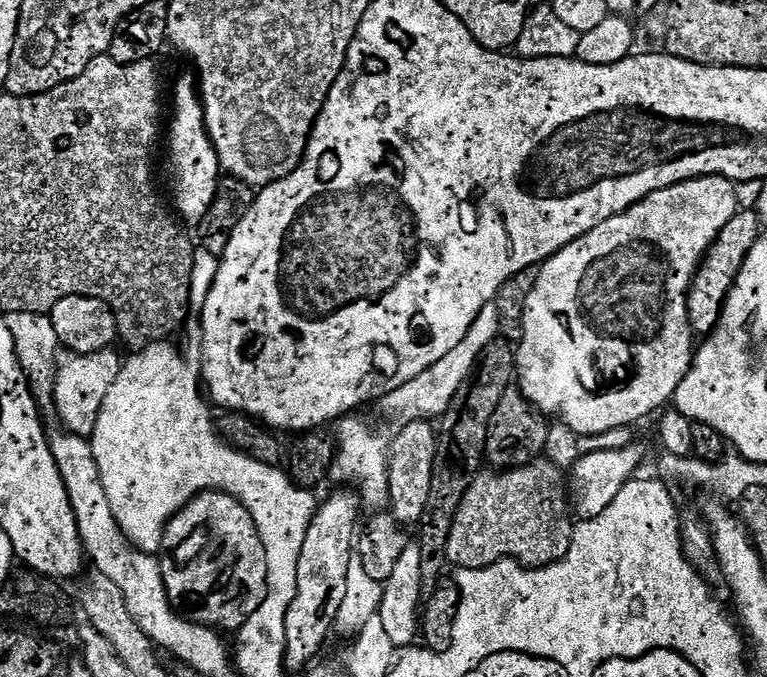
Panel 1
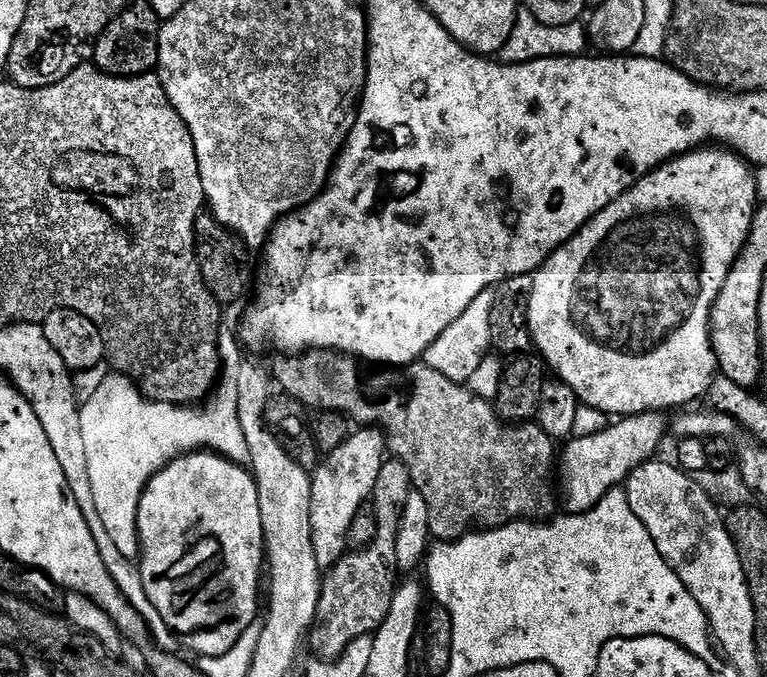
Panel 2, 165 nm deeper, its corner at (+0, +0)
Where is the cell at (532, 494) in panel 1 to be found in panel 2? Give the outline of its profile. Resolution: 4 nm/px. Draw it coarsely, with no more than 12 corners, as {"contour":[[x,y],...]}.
{"contour":[[422,362],[270,364],[305,409],[379,426],[431,539],[557,511],[558,448]]}

